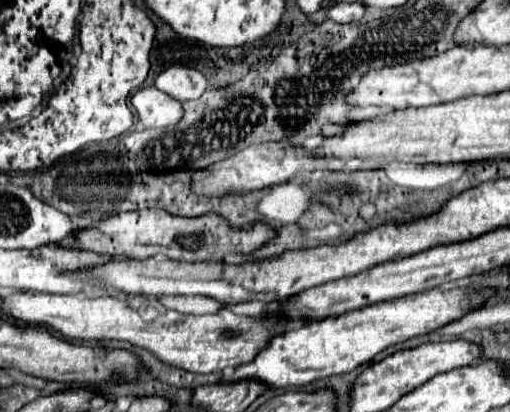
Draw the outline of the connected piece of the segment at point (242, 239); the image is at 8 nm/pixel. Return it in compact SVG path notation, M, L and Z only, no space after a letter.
M140 209L130 213L118 213L98 227L84 227L74 235L74 243L70 247L78 251L94 251L100 255L112 257L152 257L164 255L168 259L178 261L206 261L206 259L226 259L228 255L248 255L266 241L274 237L274 229L266 223L254 223L250 231L242 231L232 227L220 215L208 213L202 217L176 217L166 213L164 209Z

